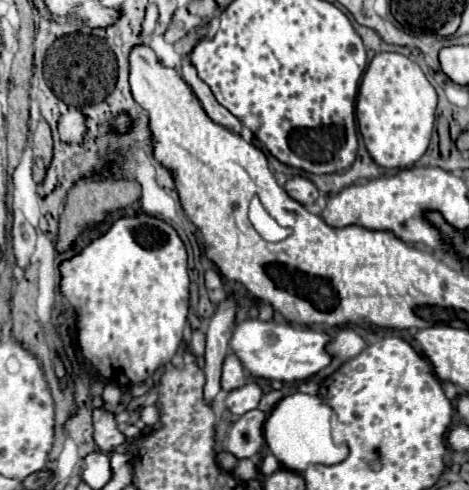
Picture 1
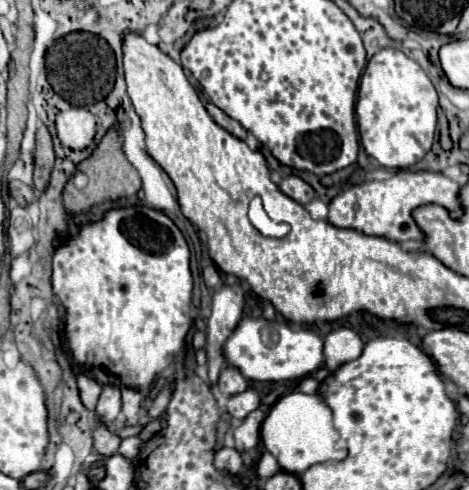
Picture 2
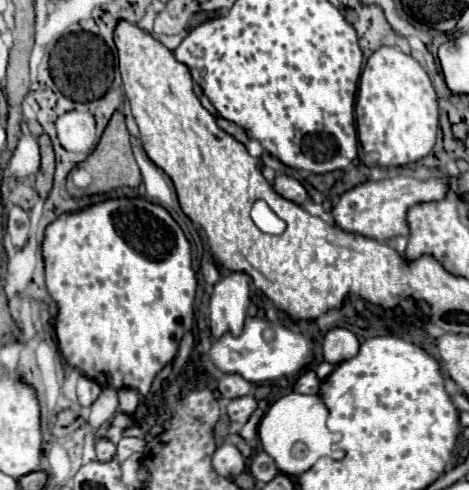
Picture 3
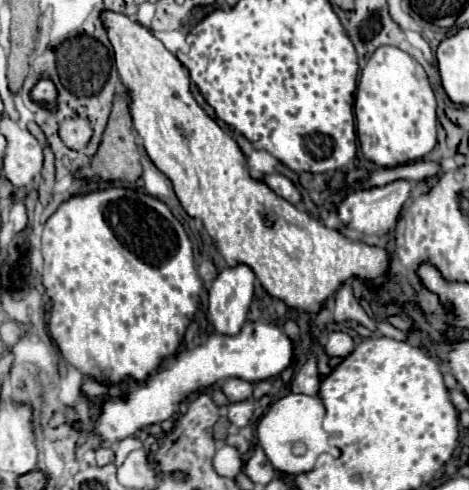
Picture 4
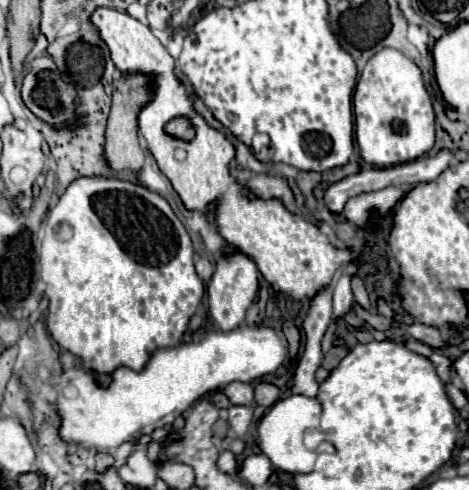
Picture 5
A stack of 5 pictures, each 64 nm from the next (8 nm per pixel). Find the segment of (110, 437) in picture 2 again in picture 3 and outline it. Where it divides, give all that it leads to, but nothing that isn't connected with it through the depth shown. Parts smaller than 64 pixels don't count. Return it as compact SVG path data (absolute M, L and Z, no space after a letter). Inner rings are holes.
M100 438L96 442L96 458L98 460L112 460L116 454L116 444L108 438Z

